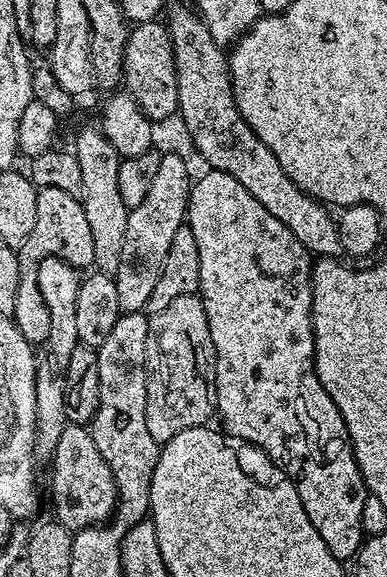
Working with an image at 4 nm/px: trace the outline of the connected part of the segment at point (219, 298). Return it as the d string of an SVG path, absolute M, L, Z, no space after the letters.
M209 170L205 172L205 175L201 179L192 183L189 191L189 209L187 211L187 225L191 228L191 232L195 232L195 244L199 244L199 276L201 277L201 288L199 291L199 297L203 308L207 312L207 324L211 328L211 340L215 344L215 356L217 357L217 414L219 415L219 422L223 427L224 433L228 435L230 439L242 438L245 442L250 442L253 446L258 446L275 465L281 470L286 470L288 481L292 482L296 486L299 492L299 500L303 500L303 508L307 512L307 516L311 520L311 524L315 524L315 532L319 532L319 536L323 536L323 544L327 544L327 548L337 557L338 560L346 560L345 558L352 559L356 555L357 551L360 550L363 541L363 531L361 528L361 521L363 520L363 504L367 497L367 491L365 489L365 481L363 476L359 472L357 467L357 461L353 455L353 447L349 445L349 433L345 427L345 421L343 416L339 412L339 408L335 404L335 400L331 400L329 393L323 388L323 384L319 380L317 375L317 369L313 366L313 279L311 277L311 257L305 251L305 246L300 241L302 240L298 235L292 234L292 232L286 228L279 220L275 220L275 216L271 216L271 212L267 212L267 208L263 208L263 204L259 204L259 200L255 200L255 196L251 196L251 192L247 192L247 188L243 188L243 184L239 184L239 180L235 180L235 176L227 176L227 172L219 172L218 170Z

